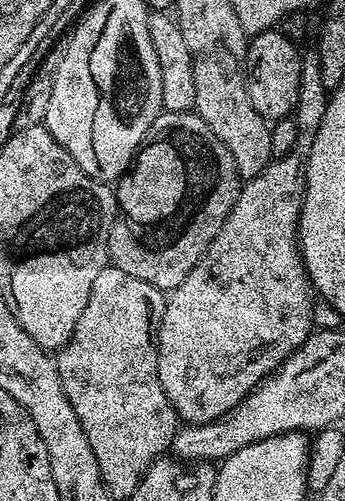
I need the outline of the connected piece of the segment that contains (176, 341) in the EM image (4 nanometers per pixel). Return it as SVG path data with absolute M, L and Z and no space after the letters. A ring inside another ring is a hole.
M303 49L301 51L302 63L300 64L300 84L298 85L298 106L294 109L293 118L296 120L298 139L288 153L275 157L256 177L241 183L238 198L229 216L224 220L220 232L212 240L212 244L204 252L204 256L184 276L184 280L175 290L169 291L166 298L166 307L160 321L156 326L156 345L158 348L158 375L160 384L177 412L179 419L186 424L213 423L215 419L224 416L230 409L236 408L260 383L281 366L290 354L301 348L307 337L312 333L315 325L313 308L316 301L315 291L310 285L310 277L306 274L306 266L302 262L302 251L298 249L298 214L302 211L302 194L306 191L306 157L314 143L314 131L320 128L320 120L324 120L324 112L328 101L328 91L324 84L324 76L320 76L320 60L317 49Z

